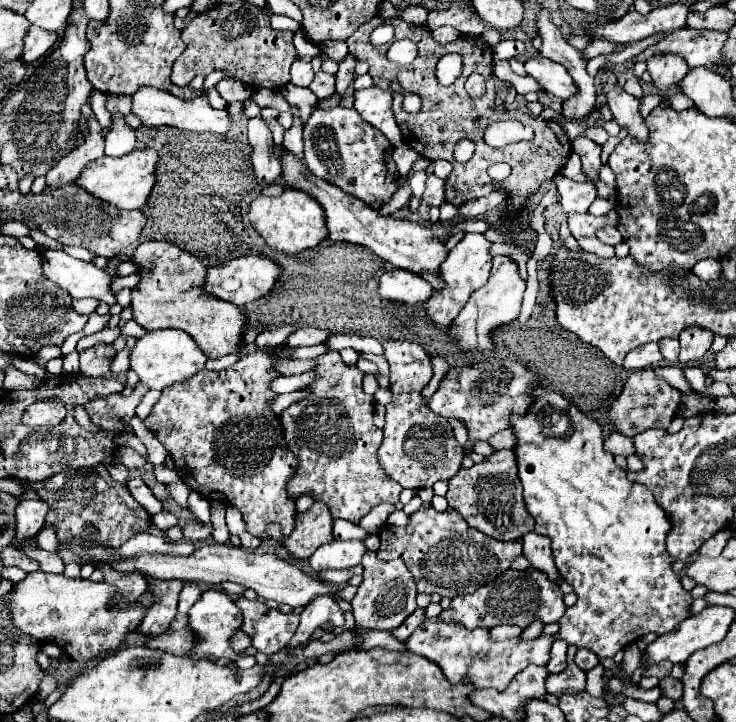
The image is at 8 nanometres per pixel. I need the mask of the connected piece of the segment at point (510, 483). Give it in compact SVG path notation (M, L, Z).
M496 451L492 455L486 457L486 461L472 465L470 469L460 469L450 481L448 481L448 505L452 509L456 509L470 527L482 531L484 535L492 537L492 539L500 539L500 541L520 541L524 533L534 529L534 519L532 515L526 511L524 507L524 499L522 499L522 485L520 479L516 475L516 457L512 451Z

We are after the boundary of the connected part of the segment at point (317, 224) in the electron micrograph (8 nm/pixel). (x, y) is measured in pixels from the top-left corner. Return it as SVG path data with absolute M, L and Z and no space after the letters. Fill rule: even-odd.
M286 189L280 197L258 195L250 205L248 221L256 229L256 233L266 241L268 247L286 255L298 255L306 249L312 249L328 235L322 207L312 197L292 189Z

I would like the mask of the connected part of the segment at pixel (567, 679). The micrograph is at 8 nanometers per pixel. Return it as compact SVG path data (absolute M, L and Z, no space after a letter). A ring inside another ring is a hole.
M570 646L567 649L567 667L566 670L558 675L548 675L546 679L546 691L560 697L564 693L580 693L584 691L586 685L586 673L576 665L574 656L577 652L577 647Z

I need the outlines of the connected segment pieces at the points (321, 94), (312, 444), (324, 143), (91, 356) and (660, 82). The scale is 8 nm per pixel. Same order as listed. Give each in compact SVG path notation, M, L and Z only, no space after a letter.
M318 71L314 81L310 83L310 91L318 97L318 99L326 99L334 95L334 75Z
M336 351L314 357L314 361L316 367L312 371L316 373L316 381L304 387L310 395L280 415L286 447L298 459L286 491L292 501L304 493L312 493L316 501L328 505L334 519L358 523L378 503L398 503L402 487L384 473L376 459L382 431L372 421L376 401L362 389L366 373L356 365L346 365Z
M342 105L316 109L310 115L304 125L304 159L316 177L334 183L340 191L362 199L366 205L376 201L386 205L392 199L400 177L386 135L366 123L354 109Z
M98 343L80 353L80 375L86 377L104 377L110 373L110 361L116 351L110 345Z
M658 55L646 61L648 73L652 75L652 85L658 91L668 91L672 85L680 83L680 79L688 73L688 65L678 55Z

